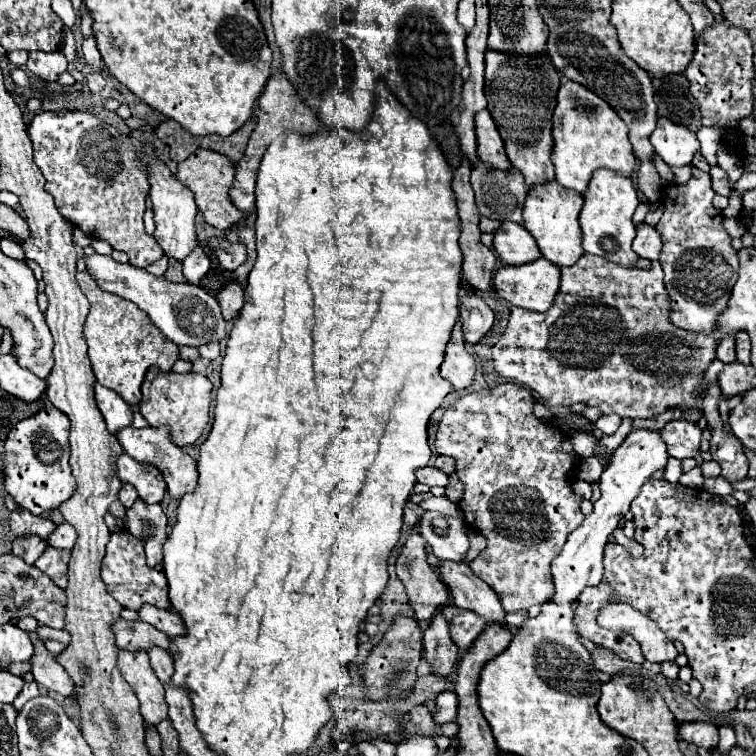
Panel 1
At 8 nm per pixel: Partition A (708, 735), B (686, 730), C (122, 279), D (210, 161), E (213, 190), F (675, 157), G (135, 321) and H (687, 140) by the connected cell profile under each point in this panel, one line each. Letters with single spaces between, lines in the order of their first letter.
A B
C
D E
F H
G

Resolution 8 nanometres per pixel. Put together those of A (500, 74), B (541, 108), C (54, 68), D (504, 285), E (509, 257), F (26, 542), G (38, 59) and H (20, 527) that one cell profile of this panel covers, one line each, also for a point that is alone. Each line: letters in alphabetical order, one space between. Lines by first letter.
A B
C G
D
E
F
H

